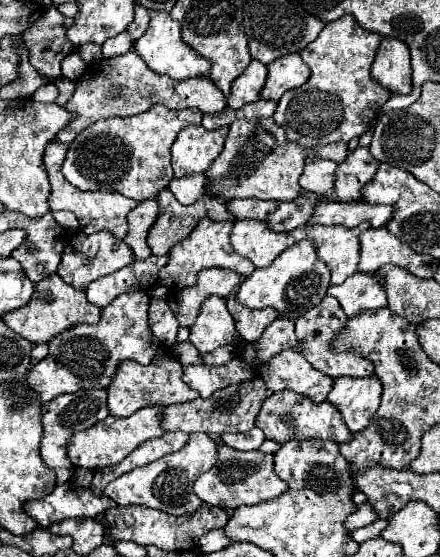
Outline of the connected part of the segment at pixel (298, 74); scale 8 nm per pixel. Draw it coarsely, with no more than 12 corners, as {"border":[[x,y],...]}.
{"border":[[299,53],[267,65],[263,99],[279,101],[309,79]]}

